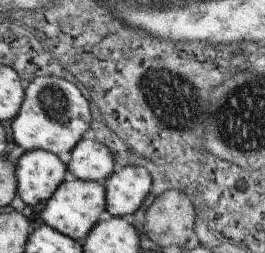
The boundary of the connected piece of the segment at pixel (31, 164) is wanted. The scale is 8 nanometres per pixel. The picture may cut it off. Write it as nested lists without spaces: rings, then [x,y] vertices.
[[[45,150],[28,151],[16,162],[19,197],[34,208],[40,208],[69,178],[66,163]]]

